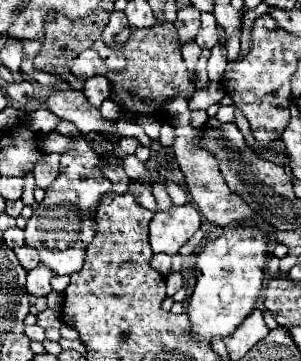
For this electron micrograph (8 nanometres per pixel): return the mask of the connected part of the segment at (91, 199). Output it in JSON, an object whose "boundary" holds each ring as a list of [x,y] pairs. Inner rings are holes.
{"boundary":[[[77,136],[73,150],[61,156],[61,174],[45,190],[45,198],[33,212],[25,226],[27,246],[39,250],[41,264],[47,264],[55,274],[73,274],[83,266],[85,248],[93,240],[93,212],[99,206],[103,194],[111,190],[111,182],[97,170],[99,156],[87,146],[83,136]]]}

